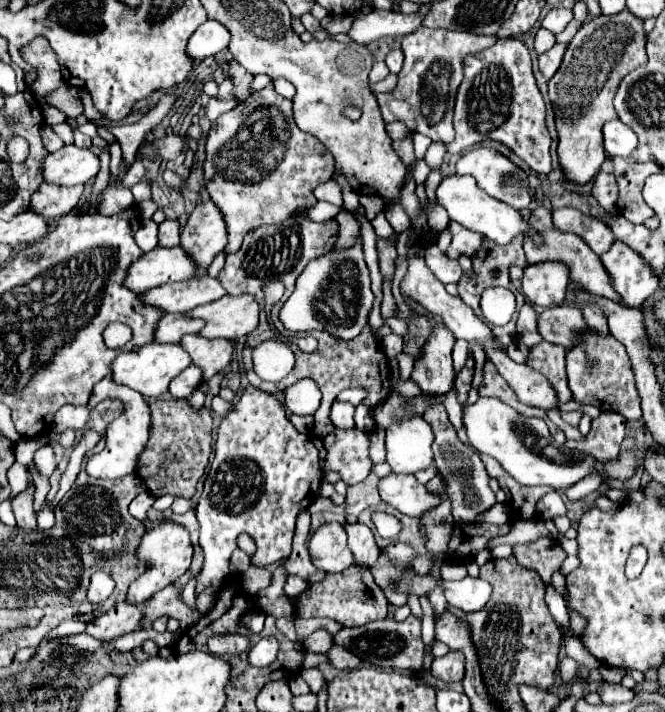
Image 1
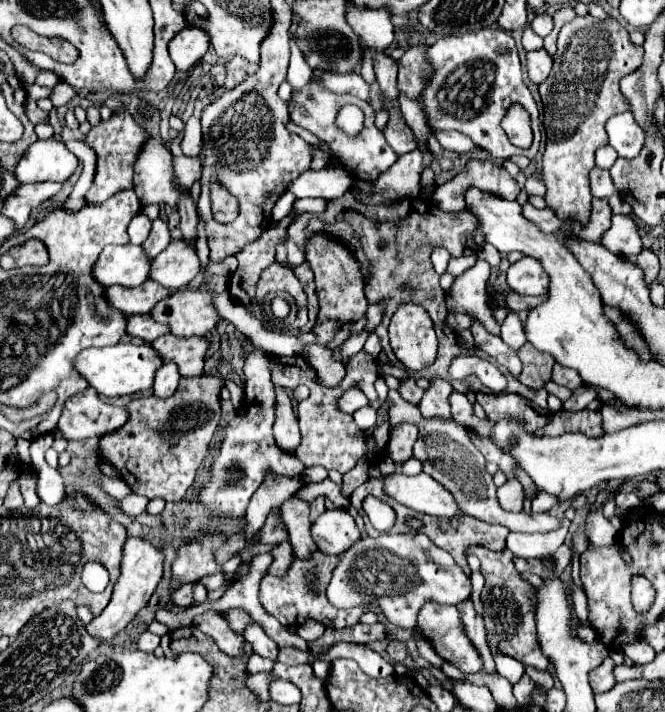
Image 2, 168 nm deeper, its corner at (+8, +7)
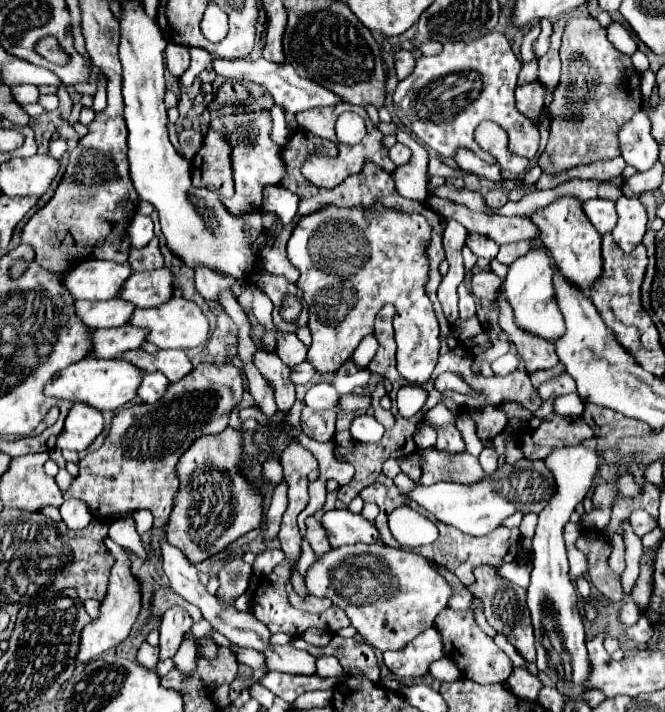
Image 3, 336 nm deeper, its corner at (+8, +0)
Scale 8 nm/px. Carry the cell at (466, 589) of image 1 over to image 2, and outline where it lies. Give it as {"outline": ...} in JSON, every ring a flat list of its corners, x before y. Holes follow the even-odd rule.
{"outline":[[422,532,360,538,340,556,326,588,328,600,336,608,376,606,380,614,386,616,388,624,402,630,414,630,418,612,426,602,460,604,470,596,470,592,470,578,452,556,448,556,448,552,436,548,436,544,432,544,432,540]]}

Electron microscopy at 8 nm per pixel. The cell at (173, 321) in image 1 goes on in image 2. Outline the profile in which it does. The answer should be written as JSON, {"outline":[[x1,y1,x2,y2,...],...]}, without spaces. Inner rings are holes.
{"outline":[[150,314,148,316,130,316,126,324,126,336,138,336,146,342,156,340,158,336,166,334,168,326,158,324]]}

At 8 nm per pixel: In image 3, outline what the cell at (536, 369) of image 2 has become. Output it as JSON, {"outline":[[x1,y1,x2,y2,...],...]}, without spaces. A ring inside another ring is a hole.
{"outline":[[502,297,496,303,496,307,500,311,500,325,510,335,510,341,516,345,518,357,522,359,526,373,532,375,534,371,540,371,540,369,552,369,558,363,552,343,530,331,524,331,520,325,516,325,512,307,506,301,506,297]]}

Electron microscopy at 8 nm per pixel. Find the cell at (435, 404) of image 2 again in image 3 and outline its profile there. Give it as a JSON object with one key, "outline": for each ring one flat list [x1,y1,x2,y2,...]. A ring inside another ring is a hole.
{"outline":[[432,425,438,431,438,441,436,447,444,449,444,451,464,451,464,441,460,437,460,431,456,429,456,425]]}

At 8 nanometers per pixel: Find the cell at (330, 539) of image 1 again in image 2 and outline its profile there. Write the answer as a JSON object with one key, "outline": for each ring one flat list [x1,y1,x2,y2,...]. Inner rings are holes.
{"outline":[[334,508,316,518,312,524,312,536,322,552,340,556,360,540,360,528,344,508]]}

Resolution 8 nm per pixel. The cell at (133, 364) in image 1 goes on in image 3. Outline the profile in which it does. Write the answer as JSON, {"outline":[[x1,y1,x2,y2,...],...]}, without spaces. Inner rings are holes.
{"outline":[[88,357,60,371,60,375,44,387,44,393,52,397,70,399,76,403,88,403,92,407,98,407,100,411,114,411,124,403,130,403,138,395,140,383,142,383,142,371,130,361]]}

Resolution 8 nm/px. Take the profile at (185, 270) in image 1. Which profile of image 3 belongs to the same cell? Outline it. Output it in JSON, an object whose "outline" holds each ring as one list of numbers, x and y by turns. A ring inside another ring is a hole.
{"outline":[[88,259,74,267,66,277,64,285,72,291,74,299,106,301,118,297,122,285,132,275,130,263,114,263,104,259]]}

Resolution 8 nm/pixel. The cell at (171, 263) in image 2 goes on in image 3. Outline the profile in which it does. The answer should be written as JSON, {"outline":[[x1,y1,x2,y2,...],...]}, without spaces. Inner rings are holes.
{"outline":[[160,267,154,271,132,273,128,283,124,283,120,299,136,303,136,307,156,307,172,299,176,291,174,275,170,269]]}

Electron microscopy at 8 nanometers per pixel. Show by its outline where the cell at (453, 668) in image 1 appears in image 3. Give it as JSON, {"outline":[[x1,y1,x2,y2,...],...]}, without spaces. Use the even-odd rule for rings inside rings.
{"outline":[[446,607,444,611,440,611,440,615,434,619,434,629,442,635,442,643,444,643,444,655,450,657,458,669,462,671,462,675,466,679,472,679,476,683,500,683,504,679,510,677,512,673,512,661,508,659,508,655,492,641,492,637,488,637,478,623,474,621,472,611,452,611,450,607]]}

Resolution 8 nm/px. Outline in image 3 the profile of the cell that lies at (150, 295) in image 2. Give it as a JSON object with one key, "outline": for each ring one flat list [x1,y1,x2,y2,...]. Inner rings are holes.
{"outline":[[108,299,108,301,78,301,76,311,88,327,104,329,104,327,120,327,130,323,132,311,136,305,124,299]]}

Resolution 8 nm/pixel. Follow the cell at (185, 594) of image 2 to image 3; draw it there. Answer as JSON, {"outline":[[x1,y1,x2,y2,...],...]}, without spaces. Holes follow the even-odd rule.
{"outline":[[174,605,162,615,162,625,160,625,160,659,174,657,182,637,190,631,192,627,192,617,188,615,186,609]]}

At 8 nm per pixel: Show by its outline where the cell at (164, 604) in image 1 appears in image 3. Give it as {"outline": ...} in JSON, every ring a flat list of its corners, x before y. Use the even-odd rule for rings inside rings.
{"outline":[[228,427,220,435,204,435,204,439,196,439,192,447,180,457,180,495,176,497,176,507,170,515,166,537,168,543,178,547,192,565,198,565,212,557,212,541,236,541,242,533,254,531,262,525,262,493,252,489,252,485,240,475,240,431]]}

